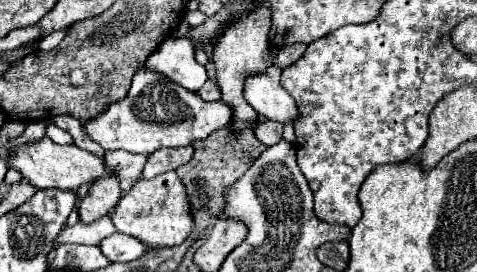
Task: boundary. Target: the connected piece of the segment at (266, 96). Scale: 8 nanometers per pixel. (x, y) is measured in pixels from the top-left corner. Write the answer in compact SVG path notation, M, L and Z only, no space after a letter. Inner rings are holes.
M269 66L261 76L255 76L253 80L249 80L249 84L245 84L245 98L267 120L295 124L299 120L297 104L281 88L279 76L281 70L277 66Z

